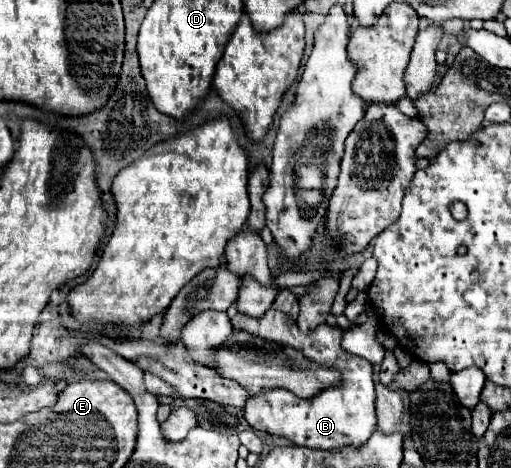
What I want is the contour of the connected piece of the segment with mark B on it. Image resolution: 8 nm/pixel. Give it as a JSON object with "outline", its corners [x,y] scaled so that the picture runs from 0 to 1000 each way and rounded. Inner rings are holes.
{"outline":[[[526,658],[511,684],[495,684],[491,675],[472,675],[472,667],[452,679],[456,701],[479,705],[511,726],[526,726],[550,739],[569,739],[581,744],[601,769],[644,782],[656,795],[663,795],[667,816],[659,825],[636,829],[620,838],[613,850],[585,850],[573,846],[573,838],[558,829],[534,829],[507,838],[499,846],[487,846],[487,863],[476,872],[479,897],[515,923],[554,932],[569,940],[581,953],[601,953],[601,957],[667,957],[675,949],[687,953],[706,953],[710,944],[722,940],[730,919],[738,915],[734,897],[734,833],[730,833],[730,778],[714,765],[691,761],[667,744],[671,726],[671,701],[663,697],[640,697],[624,692],[616,705],[593,714],[581,701],[577,684],[566,684],[558,667],[542,667],[538,658]]]}

